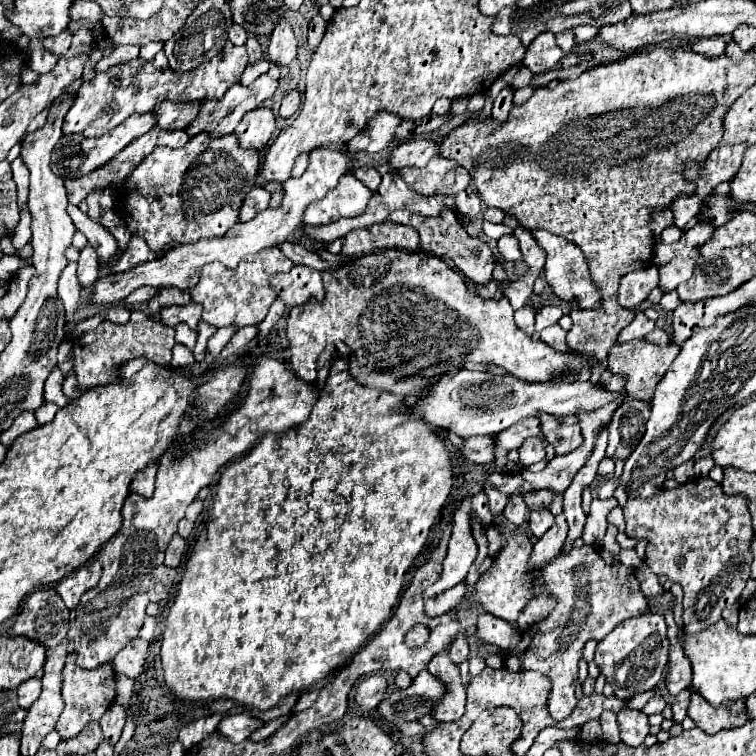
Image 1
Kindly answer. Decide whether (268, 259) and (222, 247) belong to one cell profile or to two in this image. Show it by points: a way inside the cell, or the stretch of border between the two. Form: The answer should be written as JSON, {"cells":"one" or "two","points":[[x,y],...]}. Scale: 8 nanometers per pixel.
{"cells":"two","points":[[199,279],[199,272],[207,264],[220,262],[228,269],[235,269],[246,257],[254,256],[264,249],[276,246]]}

